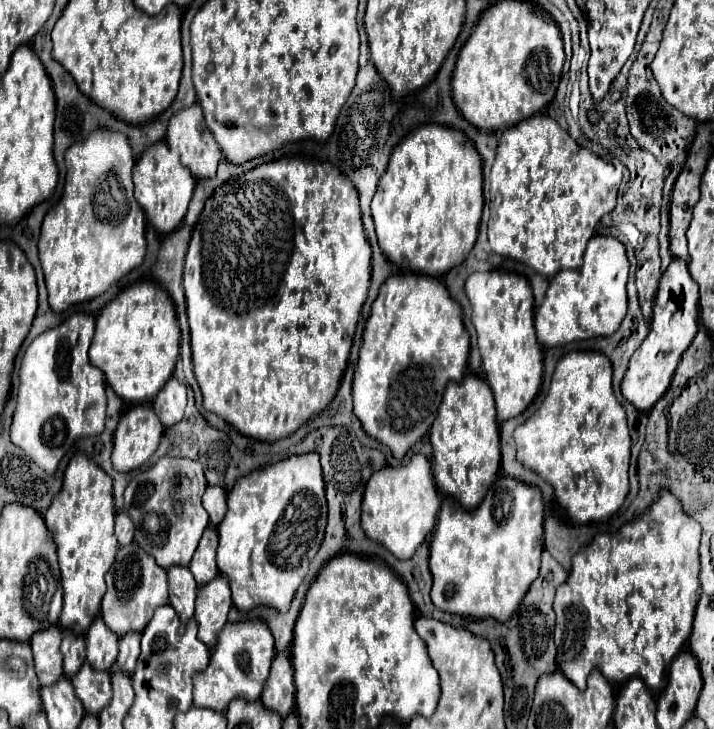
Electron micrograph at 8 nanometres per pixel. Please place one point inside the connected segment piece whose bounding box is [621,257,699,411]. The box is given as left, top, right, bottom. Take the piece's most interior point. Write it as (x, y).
(674, 324)

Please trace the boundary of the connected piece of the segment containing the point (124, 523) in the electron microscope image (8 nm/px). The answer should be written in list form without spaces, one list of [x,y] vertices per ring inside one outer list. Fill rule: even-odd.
[[[123,511],[123,513],[117,513],[117,523],[115,523],[115,537],[119,541],[119,545],[129,545],[133,541],[133,531],[135,531],[135,525],[131,523],[129,515]]]

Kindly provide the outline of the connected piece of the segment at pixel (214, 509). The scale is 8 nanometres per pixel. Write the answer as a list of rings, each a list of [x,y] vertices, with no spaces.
[[[207,487],[203,495],[203,507],[209,513],[211,525],[217,527],[223,521],[225,511],[227,511],[227,493],[221,487]]]

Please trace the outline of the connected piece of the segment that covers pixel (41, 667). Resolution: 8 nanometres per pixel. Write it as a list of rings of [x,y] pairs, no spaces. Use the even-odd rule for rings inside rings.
[[[57,625],[37,631],[31,637],[31,649],[35,657],[35,673],[41,685],[53,685],[63,675],[63,657],[61,657],[61,639],[63,633]]]

